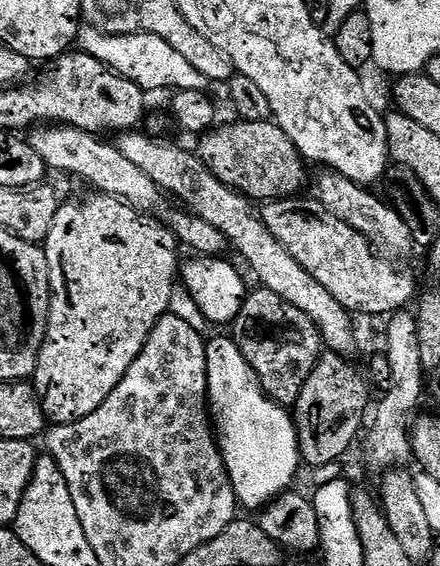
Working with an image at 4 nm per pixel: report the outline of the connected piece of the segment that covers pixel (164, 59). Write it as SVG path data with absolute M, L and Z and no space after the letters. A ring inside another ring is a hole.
M84 25L77 39L82 53L101 60L109 68L116 70L121 76L133 80L145 92L163 90L168 86L171 92L180 90L207 90L209 83L181 52L169 48L161 36L152 34L102 34L93 26Z

